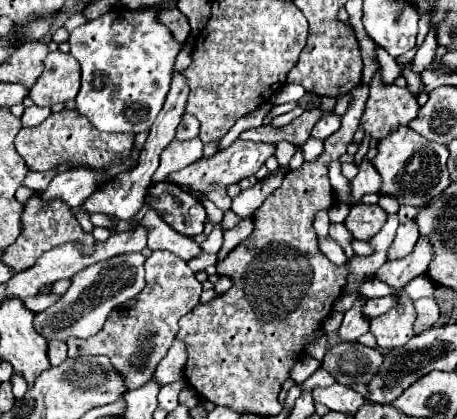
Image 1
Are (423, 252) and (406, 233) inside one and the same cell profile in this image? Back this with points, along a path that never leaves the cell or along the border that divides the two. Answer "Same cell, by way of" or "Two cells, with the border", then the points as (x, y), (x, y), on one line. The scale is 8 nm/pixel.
Two cells, with the border (388, 260), (396, 260), (408, 256), (408, 253), (411, 253), (412, 249), (415, 247), (416, 241), (419, 239), (420, 235)

